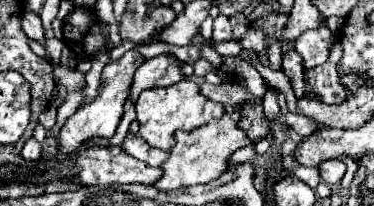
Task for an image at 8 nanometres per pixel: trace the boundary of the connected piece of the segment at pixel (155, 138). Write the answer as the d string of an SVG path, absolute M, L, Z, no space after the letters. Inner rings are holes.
M182 80L168 88L148 88L138 96L136 114L140 122L140 136L152 146L160 150L170 150L174 146L174 132L176 130L194 130L208 124L214 118L224 114L224 106L212 102L200 92L200 86L192 80Z

